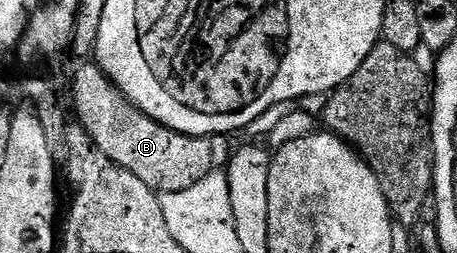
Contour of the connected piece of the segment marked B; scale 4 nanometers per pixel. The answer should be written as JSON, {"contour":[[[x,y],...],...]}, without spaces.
{"contour":[[[83,61],[75,71],[75,76],[71,79],[71,99],[75,102],[73,115],[77,118],[78,126],[91,135],[92,141],[121,169],[129,169],[133,177],[141,177],[149,189],[153,189],[159,195],[169,193],[181,193],[181,189],[189,189],[197,185],[197,181],[205,181],[209,173],[223,171],[226,168],[232,154],[230,138],[227,135],[182,135],[180,131],[169,129],[161,125],[153,117],[149,117],[139,107],[133,106],[130,101],[121,93],[121,89],[113,83],[111,79],[99,68],[94,61]]]}

